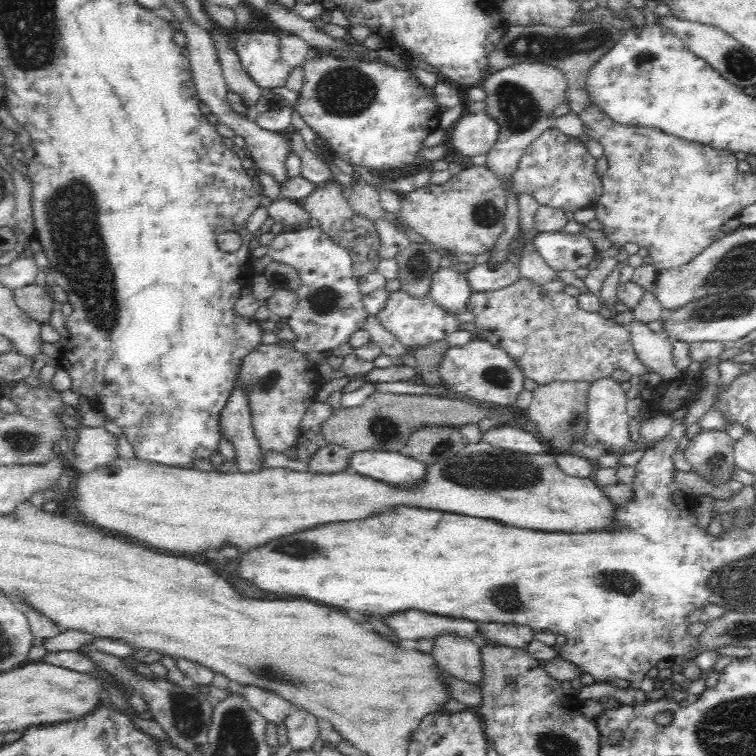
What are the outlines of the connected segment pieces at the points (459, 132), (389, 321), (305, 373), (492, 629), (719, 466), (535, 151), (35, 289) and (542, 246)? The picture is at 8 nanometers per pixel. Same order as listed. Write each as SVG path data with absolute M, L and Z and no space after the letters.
M486 111L465 112L456 121L447 149L468 158L486 154L495 144L498 133L498 123Z
M402 290L391 292L384 308L375 314L375 317L388 332L397 338L400 344L409 350L428 346L444 339L447 334L459 330L458 325L460 324L456 314L440 308L429 295L424 298L414 298Z
M260 343L256 350L248 353L242 359L235 385L244 388L248 395L253 434L262 451L284 453L285 450L295 448L303 417L308 411L309 405L316 402L318 391L323 384L316 365L311 364L304 353L294 348L280 347L276 343L267 345Z
M502 622L478 623L480 633L492 639L494 643L512 648L526 648L534 640L534 629L528 626L520 626L514 623L504 624Z
M724 428L701 430L689 442L683 452L691 472L698 474L702 480L710 478L716 486L726 487L736 466L733 460L735 442Z
M553 126L526 149L512 183L519 195L532 196L539 206L551 206L564 212L593 208L603 194L601 176L596 173L596 160L578 137L564 134Z
M32 283L13 291L13 297L17 307L38 324L53 321L52 306L55 300L46 287Z
M535 232L533 240L542 259L555 271L584 268L598 253L592 241L581 232Z

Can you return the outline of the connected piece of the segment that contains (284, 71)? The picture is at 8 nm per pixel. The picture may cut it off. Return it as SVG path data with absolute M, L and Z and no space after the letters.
M249 27L240 28L243 31L234 40L234 49L240 58L244 70L251 79L263 90L282 88L286 84L286 78L290 76L291 67L282 61L280 57L280 33L269 31L250 31Z

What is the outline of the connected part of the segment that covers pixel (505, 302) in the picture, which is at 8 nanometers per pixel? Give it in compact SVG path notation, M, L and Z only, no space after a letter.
M522 276L500 290L472 293L466 310L474 314L476 331L473 337L491 342L505 350L520 367L523 375L538 385L552 382L588 382L588 385L592 385L600 381L600 378L610 377L618 368L626 370L630 376L644 376L648 372L634 352L629 330L614 322L609 314L582 310L578 299L566 291L556 294L542 293L540 284Z

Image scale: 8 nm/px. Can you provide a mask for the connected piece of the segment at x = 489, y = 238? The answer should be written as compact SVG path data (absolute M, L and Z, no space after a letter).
M484 165L467 167L440 186L427 185L400 199L399 216L405 225L447 255L480 256L494 248L504 232L507 194L496 175Z

